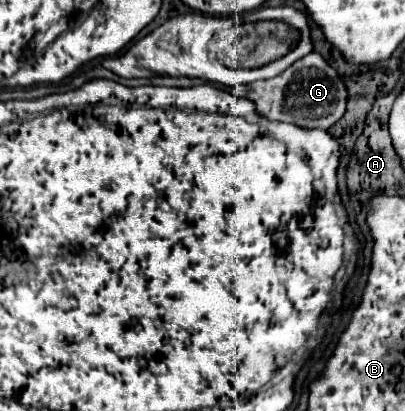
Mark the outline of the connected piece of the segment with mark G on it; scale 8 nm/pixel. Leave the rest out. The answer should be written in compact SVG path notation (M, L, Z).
M318 52L304 56L302 60L294 62L284 74L272 80L258 80L258 84L246 86L250 92L248 96L256 96L256 106L268 106L260 110L260 114L268 120L290 122L302 128L324 128L328 130L334 126L346 112L348 92L344 86L344 78L332 68Z

